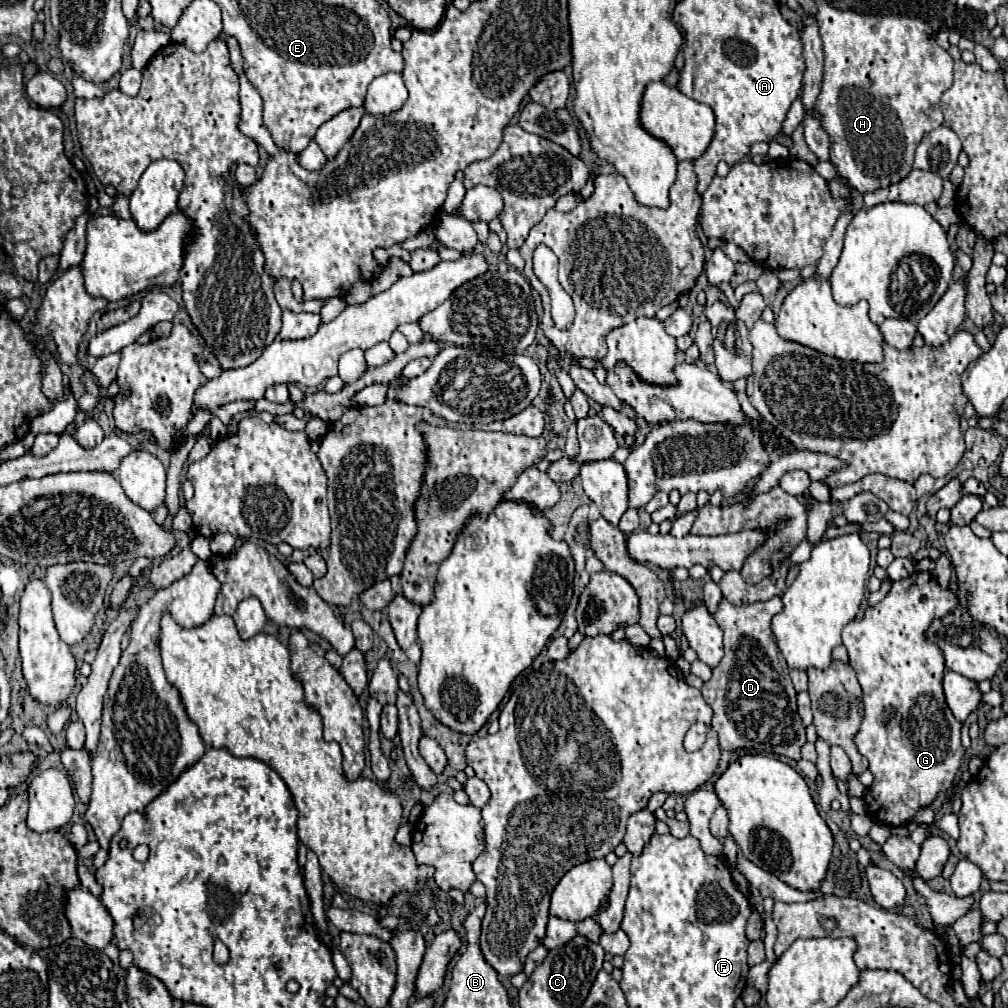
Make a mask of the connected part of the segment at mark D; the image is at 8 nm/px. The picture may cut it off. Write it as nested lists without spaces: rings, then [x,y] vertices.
[[[774,597],[774,599],[770,599],[770,601],[762,601],[762,603],[742,605],[742,607],[734,607],[734,605],[728,603],[726,599],[720,601],[718,611],[714,613],[714,619],[716,619],[716,623],[720,625],[720,629],[724,631],[724,657],[722,657],[720,665],[712,669],[712,677],[710,677],[710,681],[704,683],[704,687],[702,687],[702,697],[704,697],[704,701],[714,709],[712,727],[716,729],[716,733],[718,733],[718,737],[720,737],[720,747],[722,747],[722,749],[726,749],[726,751],[752,749],[752,751],[756,751],[756,753],[762,753],[762,751],[764,751],[766,755],[774,755],[774,753],[776,753],[776,755],[786,755],[786,757],[790,757],[790,759],[800,761],[800,749],[802,749],[802,745],[806,743],[806,729],[804,729],[802,719],[800,719],[798,709],[796,709],[796,691],[794,691],[794,687],[792,687],[792,683],[790,683],[790,669],[788,669],[784,657],[780,655],[780,649],[778,649],[776,639],[774,639],[772,629],[770,629],[770,619],[772,619],[780,609],[782,609],[782,601],[780,601],[780,597]]]

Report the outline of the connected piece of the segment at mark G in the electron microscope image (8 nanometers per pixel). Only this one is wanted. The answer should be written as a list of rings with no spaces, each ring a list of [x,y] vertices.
[[[914,571],[910,577],[894,581],[888,595],[864,611],[862,621],[854,619],[842,631],[842,643],[848,649],[850,665],[854,667],[864,693],[864,721],[854,743],[868,759],[874,775],[874,783],[868,787],[864,801],[868,805],[868,817],[876,823],[886,823],[888,827],[906,825],[918,809],[932,803],[938,791],[952,787],[964,759],[966,751],[960,743],[962,725],[946,705],[942,689],[942,677],[946,671],[944,655],[940,647],[926,637],[932,621],[950,615],[956,607],[958,595],[952,587],[942,587],[928,571]]]

